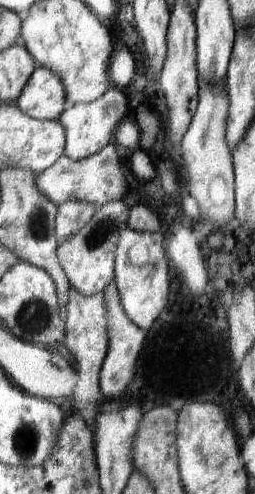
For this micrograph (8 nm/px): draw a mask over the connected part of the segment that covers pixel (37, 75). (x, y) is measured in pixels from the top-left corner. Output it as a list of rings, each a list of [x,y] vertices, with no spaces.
[[[37,66],[16,104],[32,118],[58,121],[64,112],[64,86],[45,66]]]

